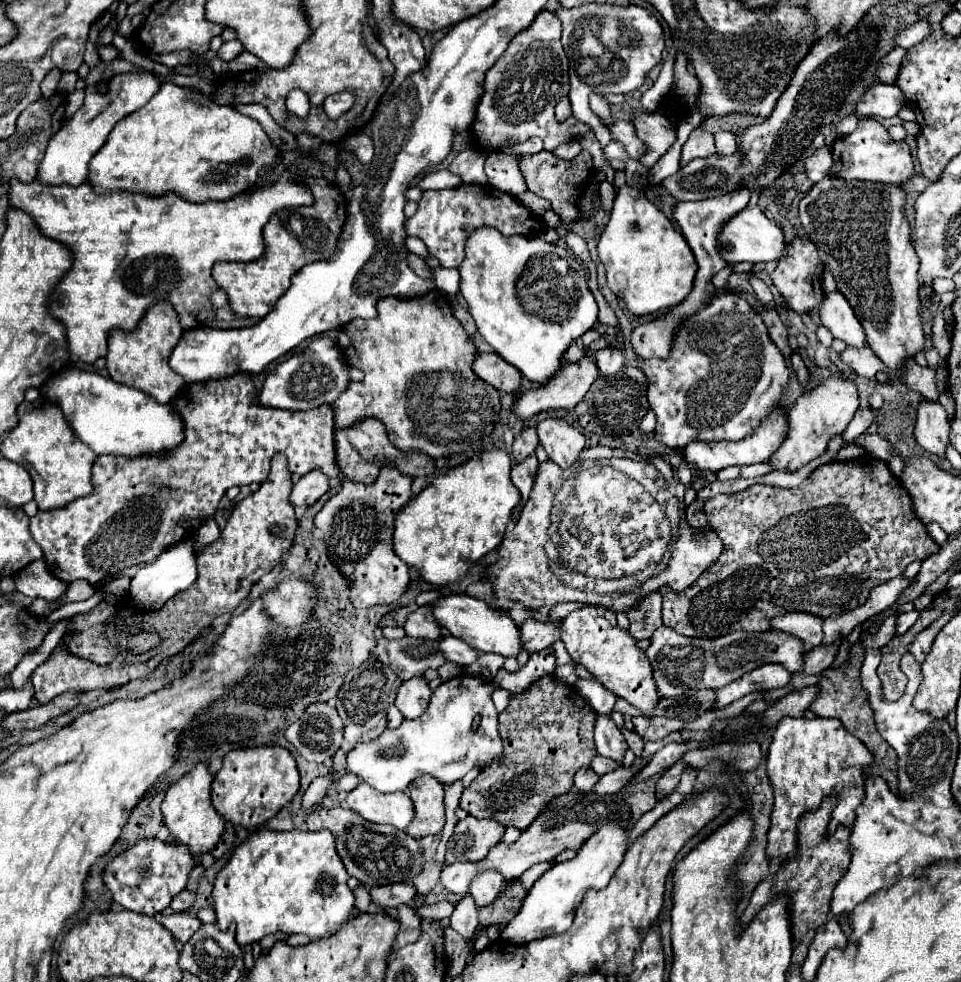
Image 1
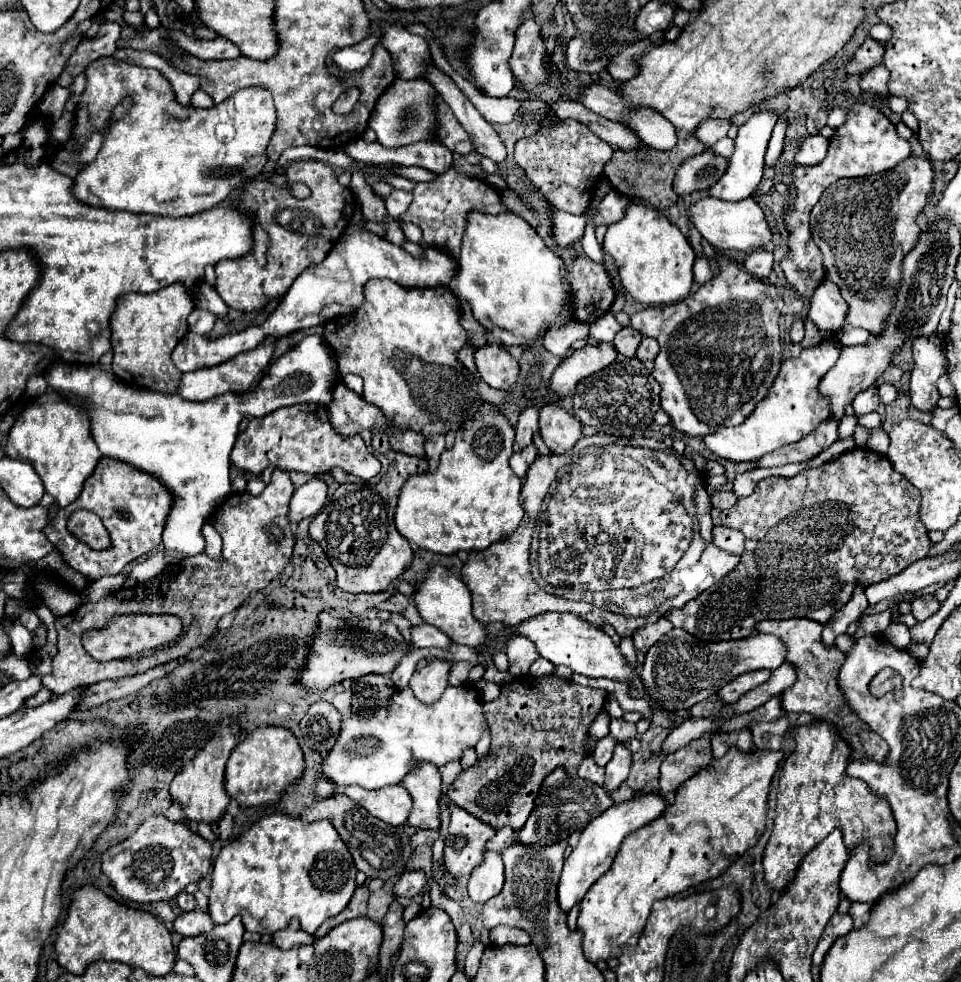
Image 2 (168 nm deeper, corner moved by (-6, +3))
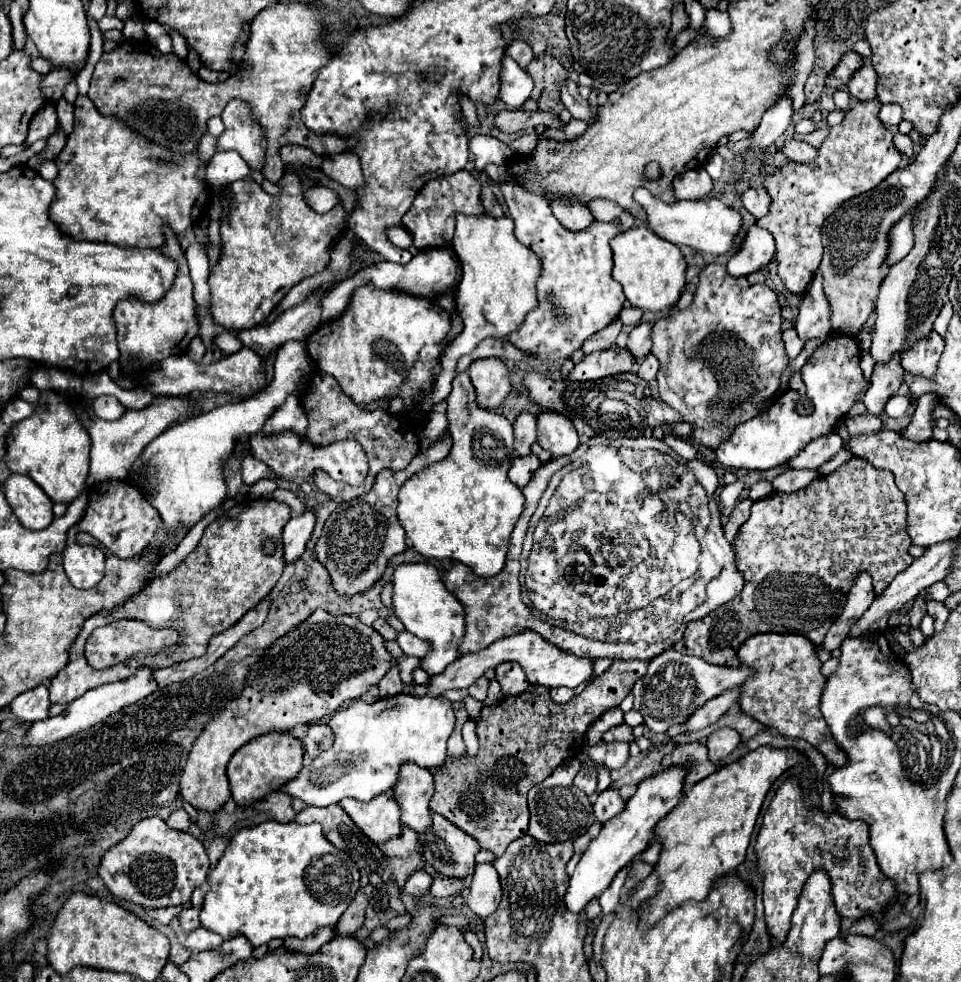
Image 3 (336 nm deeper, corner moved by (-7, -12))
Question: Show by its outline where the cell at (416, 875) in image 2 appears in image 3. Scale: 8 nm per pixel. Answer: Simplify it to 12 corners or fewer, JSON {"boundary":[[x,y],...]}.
{"boundary":[[416,871],[404,887],[404,893],[422,897],[432,885],[426,871]]}

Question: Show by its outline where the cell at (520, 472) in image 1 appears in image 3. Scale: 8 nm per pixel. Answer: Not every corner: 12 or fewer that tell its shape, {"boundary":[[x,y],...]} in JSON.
{"boundary":[[532,453],[516,457],[508,479],[522,489],[542,465]]}

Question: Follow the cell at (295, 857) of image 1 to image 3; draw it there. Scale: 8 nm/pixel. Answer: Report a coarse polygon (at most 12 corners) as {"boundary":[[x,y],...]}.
{"boundary":[[318,823],[232,837],[202,925],[252,947],[334,927],[360,873]]}

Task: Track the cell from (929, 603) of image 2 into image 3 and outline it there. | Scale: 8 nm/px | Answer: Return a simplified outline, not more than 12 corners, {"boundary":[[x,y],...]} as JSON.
{"boundary":[[922,599],[912,605],[908,611],[910,625],[920,627],[926,615],[926,603]]}

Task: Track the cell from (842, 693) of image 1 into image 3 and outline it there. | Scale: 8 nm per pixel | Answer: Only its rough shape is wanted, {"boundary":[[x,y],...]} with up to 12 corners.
{"boundary":[[754,635],[740,647],[756,675],[740,707],[814,745],[848,755],[820,713],[826,685],[804,635]]}

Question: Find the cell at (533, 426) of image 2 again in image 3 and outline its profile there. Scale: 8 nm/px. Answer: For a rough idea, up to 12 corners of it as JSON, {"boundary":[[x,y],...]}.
{"boundary":[[522,413],[514,423],[514,449],[528,455],[536,441],[536,417]]}

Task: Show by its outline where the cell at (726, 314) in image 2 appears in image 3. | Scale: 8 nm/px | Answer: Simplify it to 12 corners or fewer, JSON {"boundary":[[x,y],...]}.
{"boundary":[[710,263],[652,325],[660,399],[716,449],[788,363],[778,295]]}

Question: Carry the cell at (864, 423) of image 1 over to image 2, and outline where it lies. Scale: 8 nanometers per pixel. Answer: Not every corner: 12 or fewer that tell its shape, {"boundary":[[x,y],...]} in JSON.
{"boundary":[[877,386],[855,396],[855,416],[877,410],[879,392]]}

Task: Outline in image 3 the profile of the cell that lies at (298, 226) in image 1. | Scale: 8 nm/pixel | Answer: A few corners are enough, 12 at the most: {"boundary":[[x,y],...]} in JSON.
{"boundary":[[286,173],[226,187],[212,319],[260,325],[348,229]]}

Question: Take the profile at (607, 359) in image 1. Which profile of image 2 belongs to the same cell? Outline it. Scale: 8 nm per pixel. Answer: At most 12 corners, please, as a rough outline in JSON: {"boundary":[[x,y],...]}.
{"boundary":[[621,328],[613,344],[619,354],[635,356],[641,338],[633,328]]}

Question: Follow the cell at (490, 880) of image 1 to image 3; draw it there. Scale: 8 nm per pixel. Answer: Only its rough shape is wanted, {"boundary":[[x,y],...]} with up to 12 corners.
{"boundary":[[492,863],[476,865],[466,905],[482,919],[500,903]]}

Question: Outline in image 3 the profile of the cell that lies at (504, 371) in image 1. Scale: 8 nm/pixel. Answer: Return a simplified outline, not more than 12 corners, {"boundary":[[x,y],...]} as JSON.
{"boundary":[[500,359],[468,367],[476,401],[498,407],[512,391],[510,369]]}

